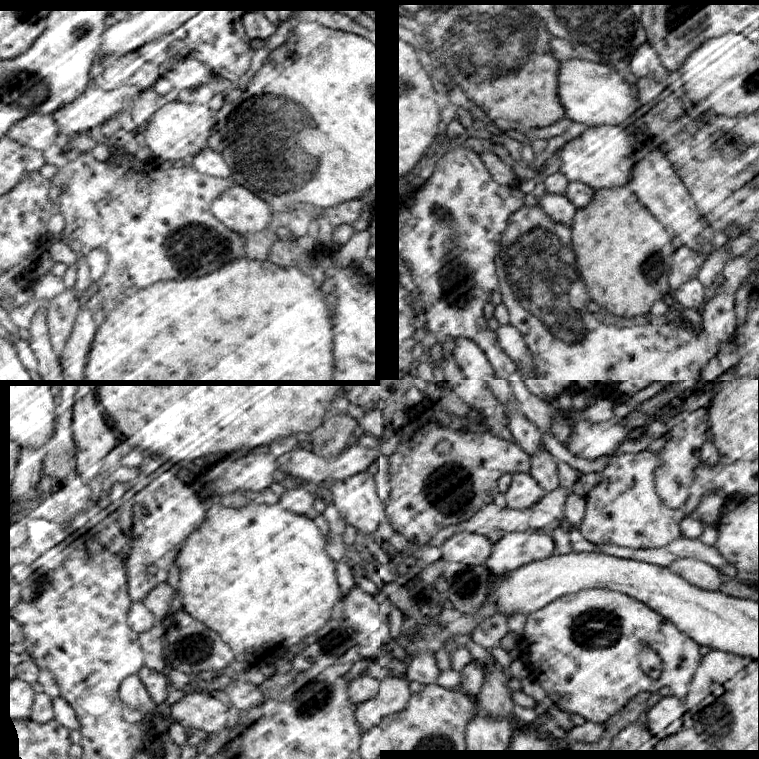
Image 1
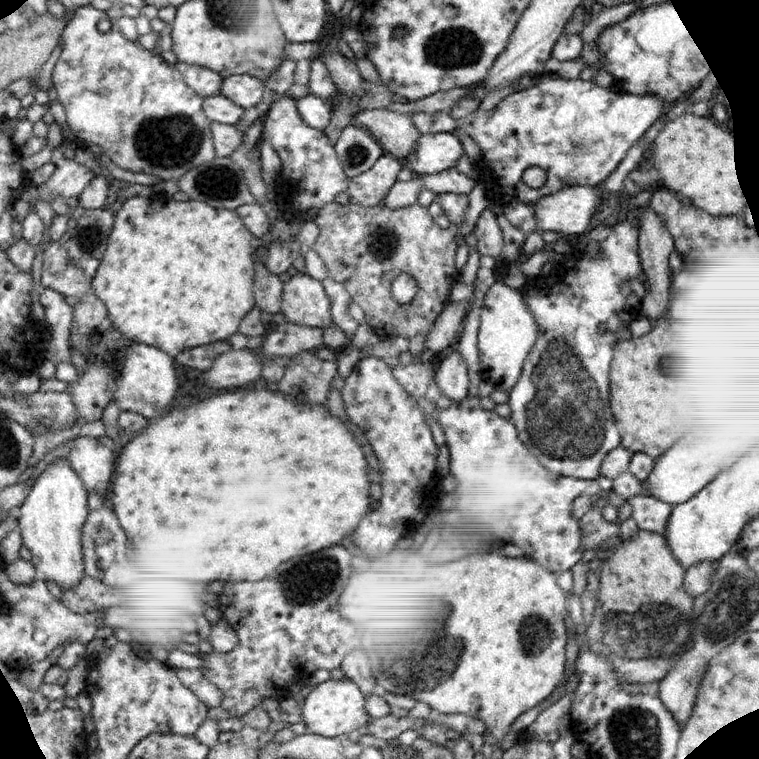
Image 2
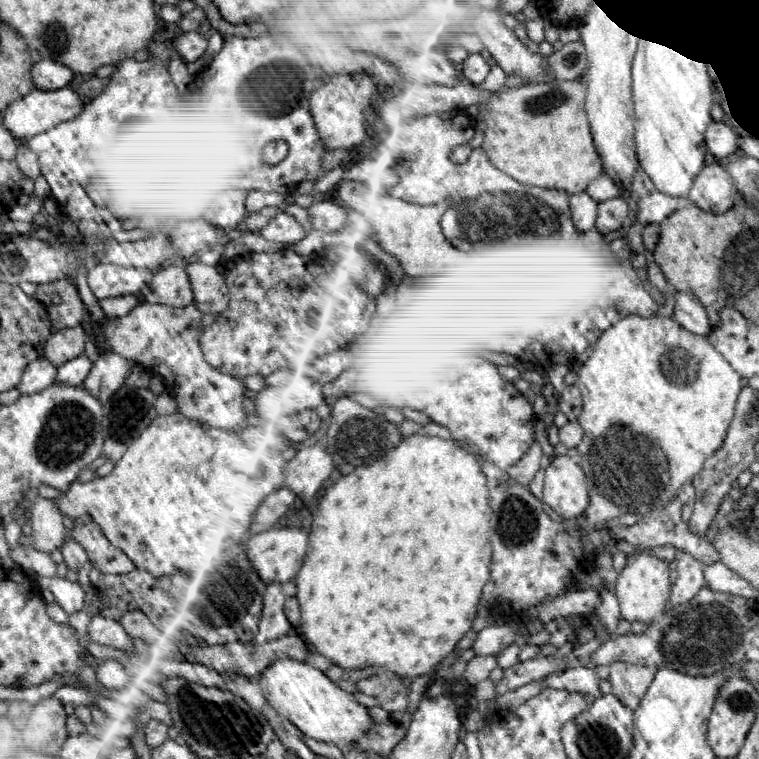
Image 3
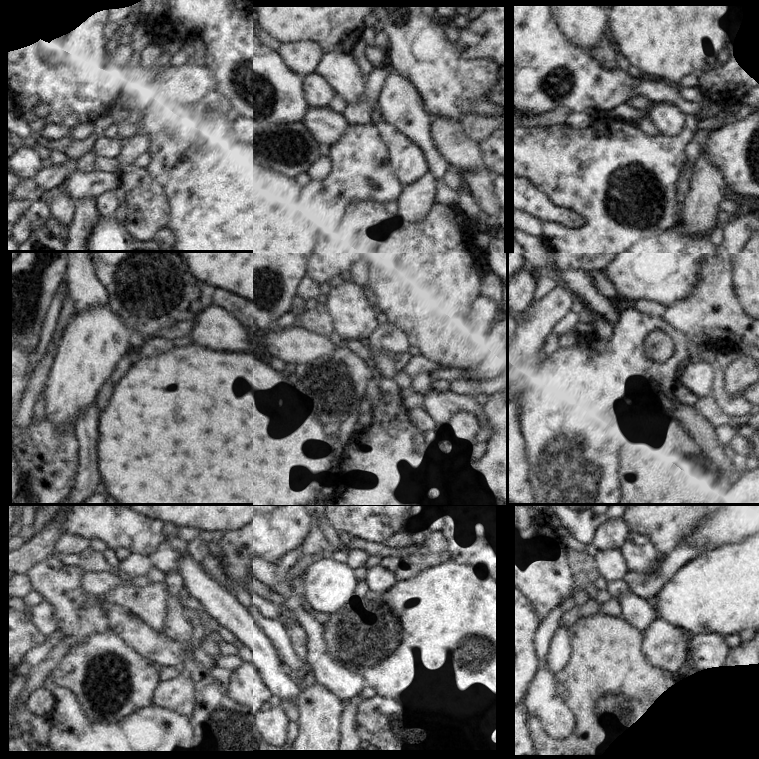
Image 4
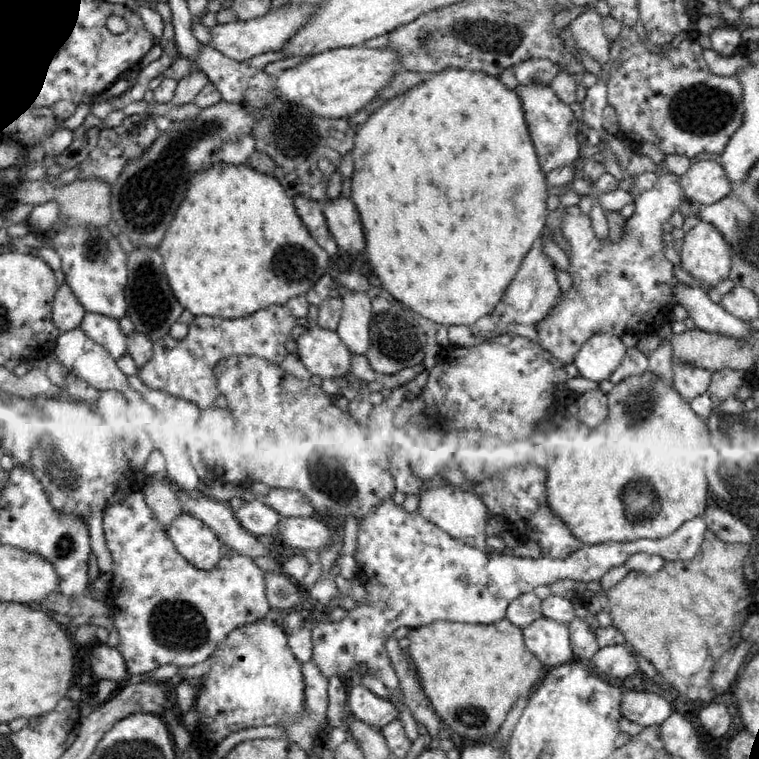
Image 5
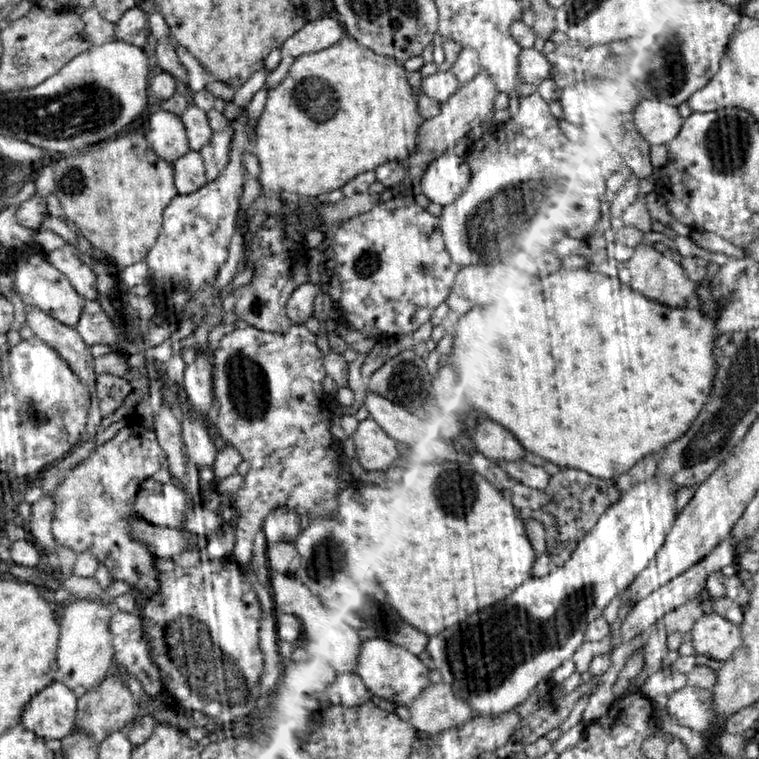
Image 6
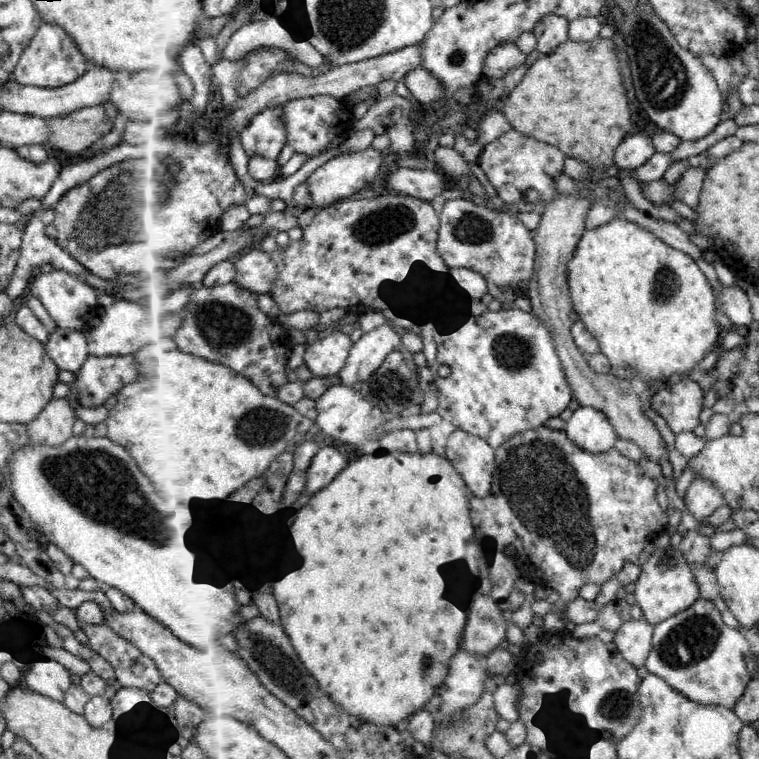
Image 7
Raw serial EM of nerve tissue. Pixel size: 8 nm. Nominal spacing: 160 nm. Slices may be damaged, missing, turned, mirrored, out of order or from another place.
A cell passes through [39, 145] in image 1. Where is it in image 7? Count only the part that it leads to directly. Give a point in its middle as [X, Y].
[633, 640]

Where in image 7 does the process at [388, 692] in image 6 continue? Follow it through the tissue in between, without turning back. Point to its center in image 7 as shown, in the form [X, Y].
[99, 378]

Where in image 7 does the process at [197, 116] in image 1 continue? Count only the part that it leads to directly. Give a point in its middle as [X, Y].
[666, 585]

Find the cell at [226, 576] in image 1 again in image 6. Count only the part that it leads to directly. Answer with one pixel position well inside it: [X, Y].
[458, 546]

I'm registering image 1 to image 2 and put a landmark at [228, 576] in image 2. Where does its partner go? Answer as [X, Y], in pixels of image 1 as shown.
[145, 294]

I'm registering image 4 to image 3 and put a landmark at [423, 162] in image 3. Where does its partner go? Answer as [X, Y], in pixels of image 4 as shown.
[589, 355]

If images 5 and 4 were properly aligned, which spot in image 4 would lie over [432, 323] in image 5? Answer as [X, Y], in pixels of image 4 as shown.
[328, 428]

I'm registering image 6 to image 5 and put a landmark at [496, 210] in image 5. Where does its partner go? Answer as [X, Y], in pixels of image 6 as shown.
[577, 313]

